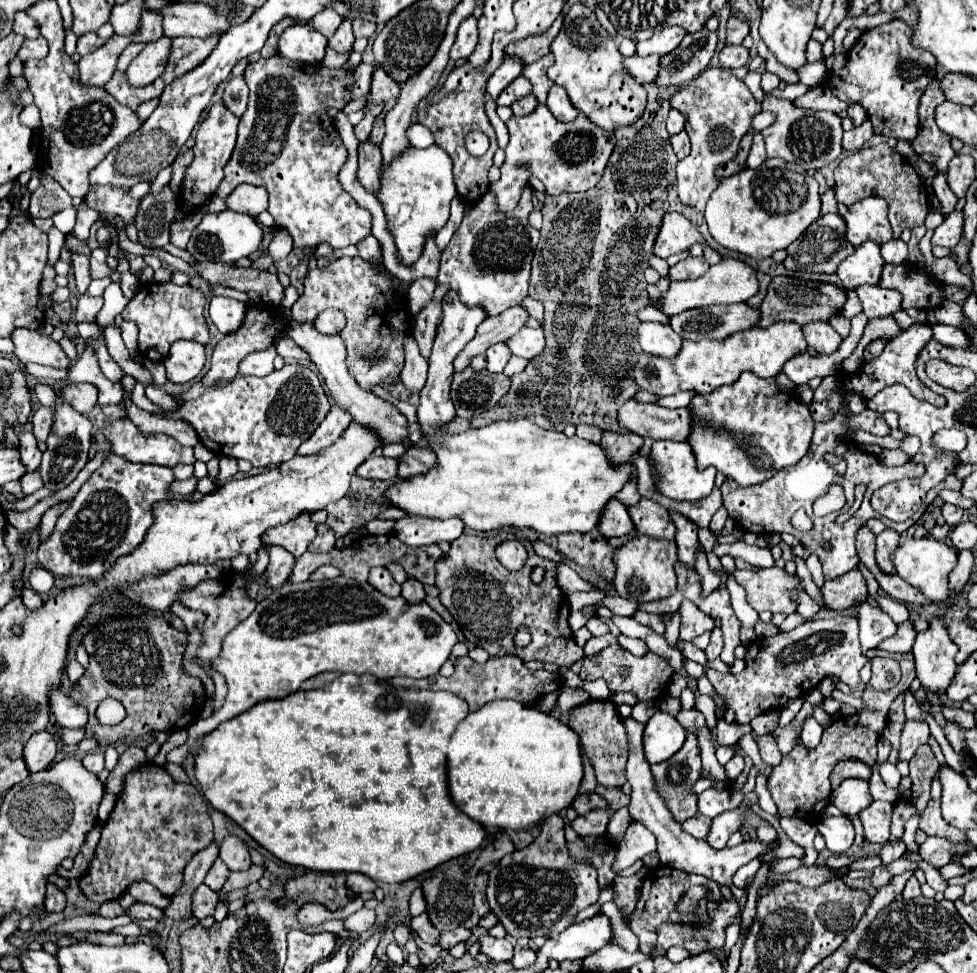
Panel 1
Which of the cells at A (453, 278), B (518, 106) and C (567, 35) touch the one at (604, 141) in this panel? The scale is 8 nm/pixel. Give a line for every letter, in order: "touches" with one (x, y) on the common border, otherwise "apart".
A: touches (510, 208)
B: touches (527, 113)
C: touches (595, 123)

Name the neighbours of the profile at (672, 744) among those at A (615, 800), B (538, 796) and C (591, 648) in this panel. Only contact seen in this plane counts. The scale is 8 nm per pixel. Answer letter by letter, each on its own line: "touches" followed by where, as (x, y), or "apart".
A: apart
B: apart
C: apart

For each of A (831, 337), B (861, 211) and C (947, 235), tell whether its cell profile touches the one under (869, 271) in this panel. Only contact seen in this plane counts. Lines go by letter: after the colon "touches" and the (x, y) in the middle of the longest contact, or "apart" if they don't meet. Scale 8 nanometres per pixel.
A: apart
B: touches (868, 239)
C: apart

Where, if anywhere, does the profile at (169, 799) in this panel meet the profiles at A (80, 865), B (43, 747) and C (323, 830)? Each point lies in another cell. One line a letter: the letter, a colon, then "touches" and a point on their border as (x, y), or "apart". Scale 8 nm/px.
A: touches (93, 855)
B: apart
C: touches (201, 796)

